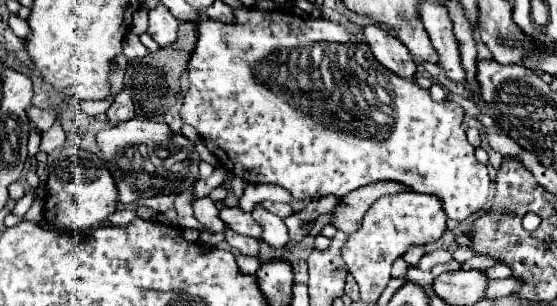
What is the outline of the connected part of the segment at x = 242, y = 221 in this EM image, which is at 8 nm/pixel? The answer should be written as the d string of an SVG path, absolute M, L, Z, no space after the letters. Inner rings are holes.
M239 207L224 208L219 212L219 217L223 223L227 223L233 231L241 235L249 235L255 239L261 237L261 225L252 218L251 213L241 211Z

